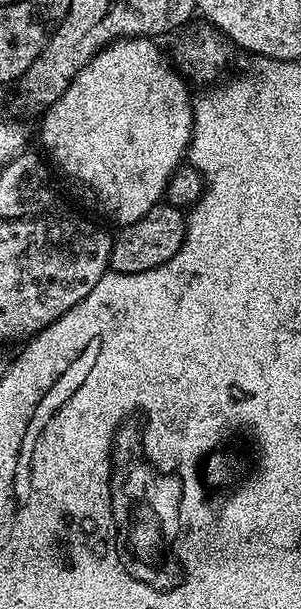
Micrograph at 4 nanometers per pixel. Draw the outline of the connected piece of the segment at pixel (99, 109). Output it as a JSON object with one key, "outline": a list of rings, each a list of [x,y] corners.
{"outline":[[[135,37],[132,39],[116,39],[108,44],[103,51],[98,51],[92,57],[90,63],[84,65],[74,80],[64,89],[62,96],[53,104],[45,108],[42,119],[42,147],[41,150],[47,156],[58,162],[58,167],[70,179],[75,179],[82,187],[87,187],[91,191],[90,199],[107,215],[110,219],[115,219],[118,225],[127,223],[135,223],[140,221],[140,217],[144,217],[144,213],[148,213],[148,209],[152,209],[157,203],[163,202],[166,194],[166,183],[172,177],[172,173],[177,167],[183,166],[184,160],[188,155],[190,146],[190,136],[194,134],[194,108],[192,106],[191,88],[188,86],[187,80],[176,70],[175,64],[171,62],[166,55],[157,47],[155,40],[150,37]]]}

